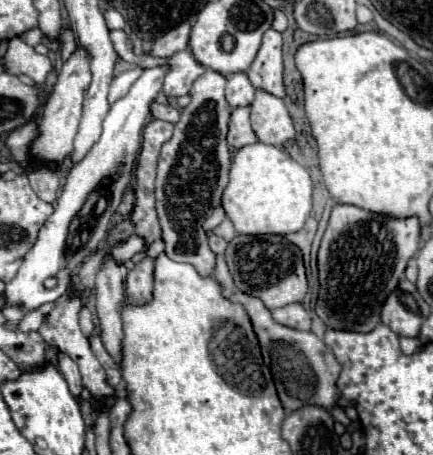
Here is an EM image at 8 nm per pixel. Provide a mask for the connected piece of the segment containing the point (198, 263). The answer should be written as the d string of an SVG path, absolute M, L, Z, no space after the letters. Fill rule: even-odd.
M205 70L205 74L195 80L191 102L181 112L173 138L163 144L157 166L155 198L165 254L175 262L193 264L205 278L213 276L217 256L209 248L203 220L207 220L221 202L221 194L229 180L231 156L225 140L229 114L231 106L225 100L225 76L215 70Z

